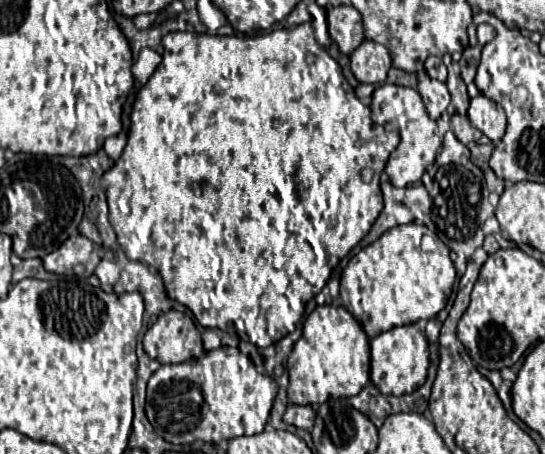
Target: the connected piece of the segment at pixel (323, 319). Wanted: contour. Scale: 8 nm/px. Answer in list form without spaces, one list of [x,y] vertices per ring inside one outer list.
[[[317,306],[305,320],[303,336],[287,358],[289,390],[293,404],[323,404],[329,398],[347,398],[369,384],[369,340],[361,324],[343,306]]]

